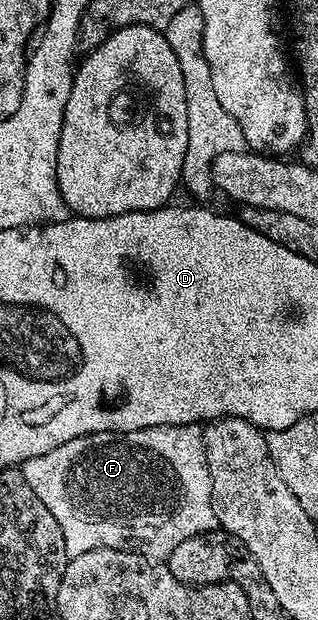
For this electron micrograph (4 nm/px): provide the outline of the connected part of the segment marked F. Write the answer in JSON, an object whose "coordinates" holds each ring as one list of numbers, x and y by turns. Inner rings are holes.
{"coordinates":[[200,424,150,426,133,432,95,432,74,438,50,450,50,454,30,458,22,465,22,471,26,482,30,482,30,490,42,498,46,510,50,510,58,526,62,526,66,554,70,558,86,554,86,550,113,548,164,562,178,542,186,542,186,538,194,538,194,534,217,531,212,479,205,458]]}

